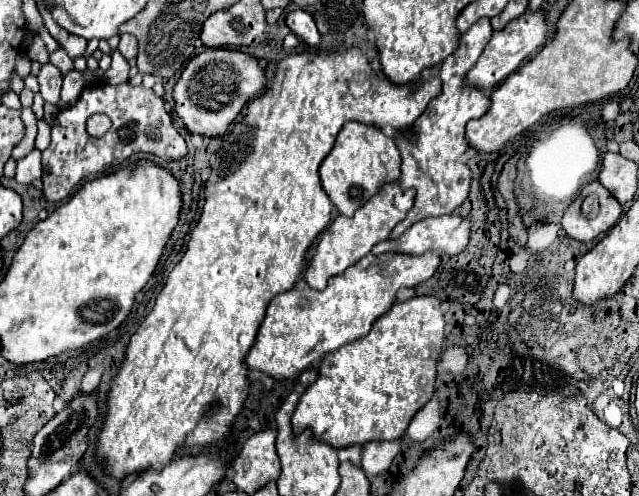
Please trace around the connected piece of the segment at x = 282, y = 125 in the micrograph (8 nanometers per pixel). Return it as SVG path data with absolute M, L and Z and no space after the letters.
M328 48L326 52L304 52L304 54L290 54L286 56L280 64L278 64L278 72L276 78L270 86L270 90L266 94L262 94L260 98L252 100L246 106L244 116L240 116L240 120L234 124L234 128L222 136L224 144L220 148L220 158L222 162L212 164L212 172L210 178L206 182L206 204L200 216L200 222L196 224L186 254L182 256L182 260L174 266L174 270L168 276L166 286L162 288L162 292L156 298L156 304L152 308L152 312L148 314L148 318L142 322L142 326L136 330L136 334L132 334L130 344L126 348L124 360L120 362L120 368L116 372L116 376L110 382L110 392L106 398L106 416L102 422L102 428L98 430L98 446L96 446L96 460L98 466L112 478L116 480L124 480L128 476L140 476L146 470L154 468L156 472L160 472L166 464L170 464L176 456L180 456L180 452L192 448L192 446L218 446L222 444L228 436L230 436L230 428L234 424L234 420L238 418L238 414L244 410L244 400L248 398L250 392L250 380L248 380L248 366L246 366L246 352L250 352L256 336L258 336L258 328L262 324L262 316L266 316L266 308L270 304L270 300L282 292L288 292L294 288L296 280L302 276L304 268L306 268L306 254L310 250L310 246L320 238L320 234L326 230L326 226L330 224L330 212L332 212L332 202L326 196L324 188L320 186L320 162L326 158L326 154L332 150L336 136L340 132L340 128L350 122L362 122L362 124L374 124L378 128L394 128L400 130L404 126L414 124L414 120L424 112L426 104L440 94L440 78L432 76L428 82L420 84L420 88L416 92L412 92L410 84L406 86L394 86L388 80L382 80L374 74L374 70L370 68L366 56L360 50L334 50Z

